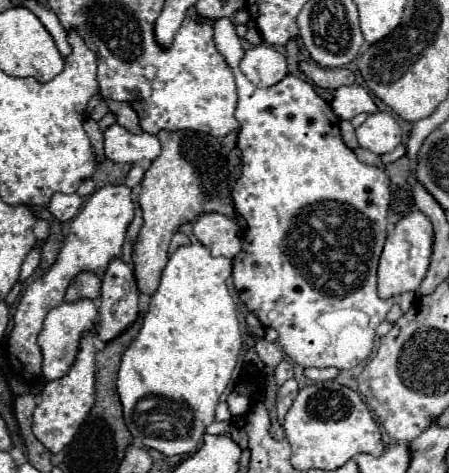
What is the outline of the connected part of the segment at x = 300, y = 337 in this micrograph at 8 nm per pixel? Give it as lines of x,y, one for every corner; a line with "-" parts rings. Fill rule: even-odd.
218,19
214,21
214,41
216,49
226,57
228,65
234,71
236,85
238,85
238,105
236,105
236,119
240,121
240,133
238,133
238,147
242,151
242,175
236,181
232,189
232,201
236,207
236,213
248,223
248,231
242,243
242,251
234,257
234,269
232,269
232,279
234,287
240,293
240,299
246,303
246,307
260,319
264,327
274,327
278,331
278,343
282,345
284,353
298,365
302,367
336,367
336,369
352,369
360,365
374,349
374,339
376,339
376,327
386,319
386,313
392,307
394,299
382,301
376,293
376,267
378,259
386,241
386,227
388,227
388,205
390,205
390,181
384,173
382,167
366,165
358,161
358,157
348,149
340,137
338,123
340,119
334,115
332,107
308,85
304,79
296,75
286,75
278,85
260,89
254,87
244,73
240,71
238,63
244,57
244,49
240,43
240,37
236,35
234,25
230,19

